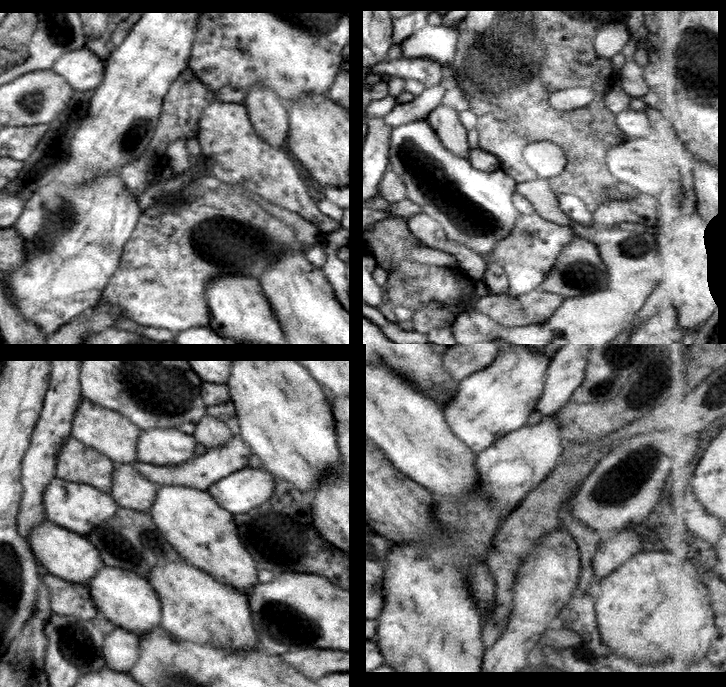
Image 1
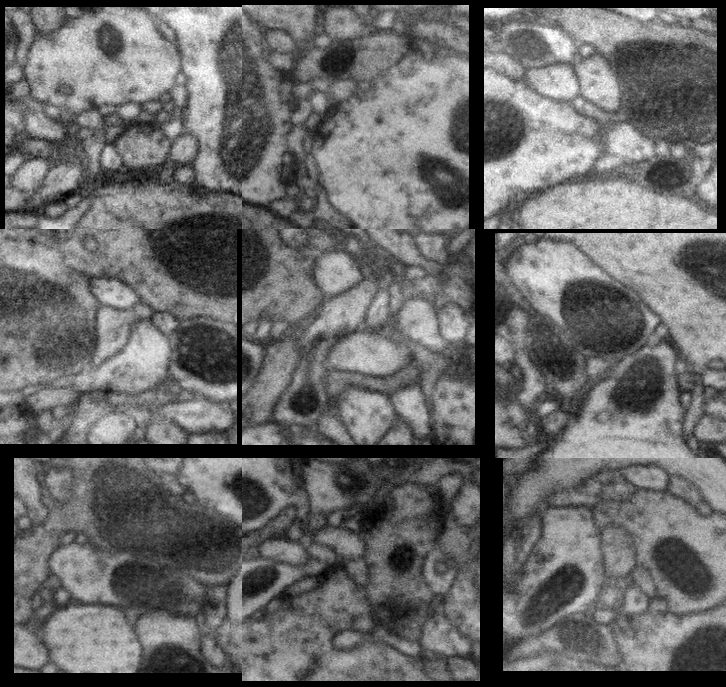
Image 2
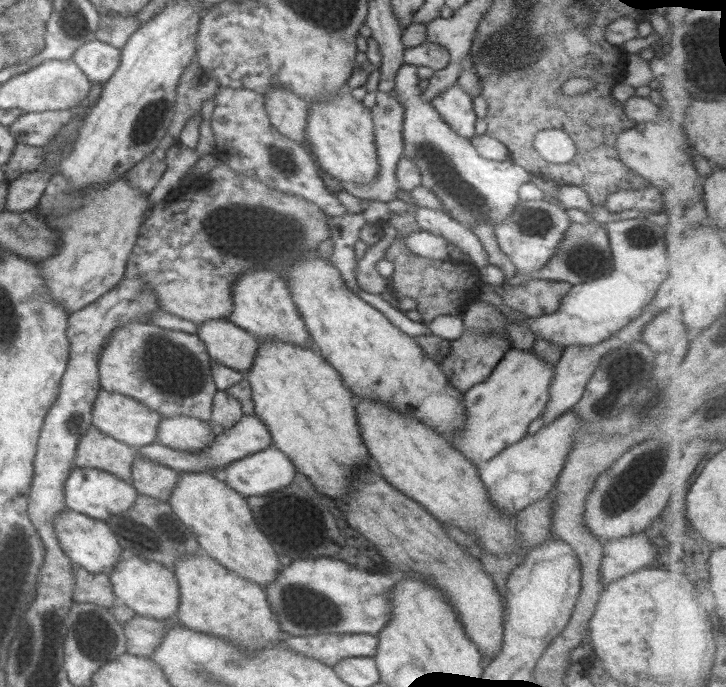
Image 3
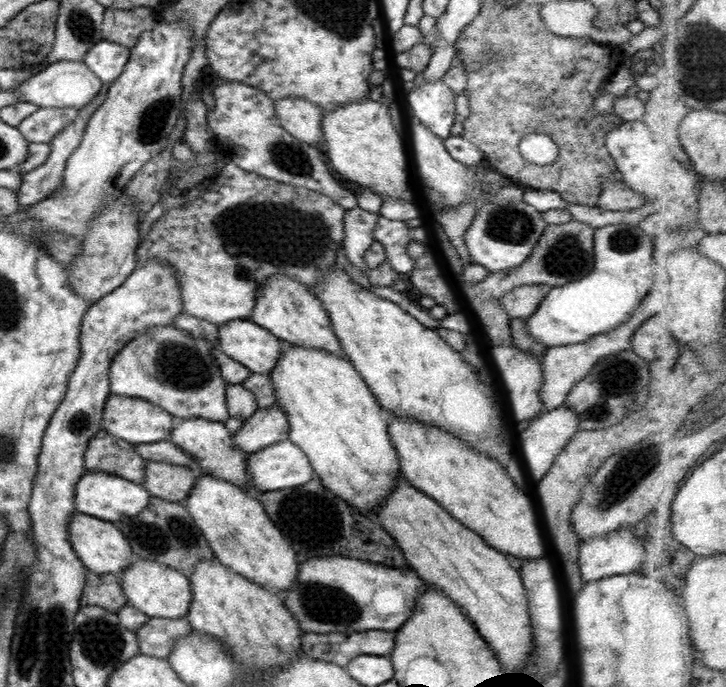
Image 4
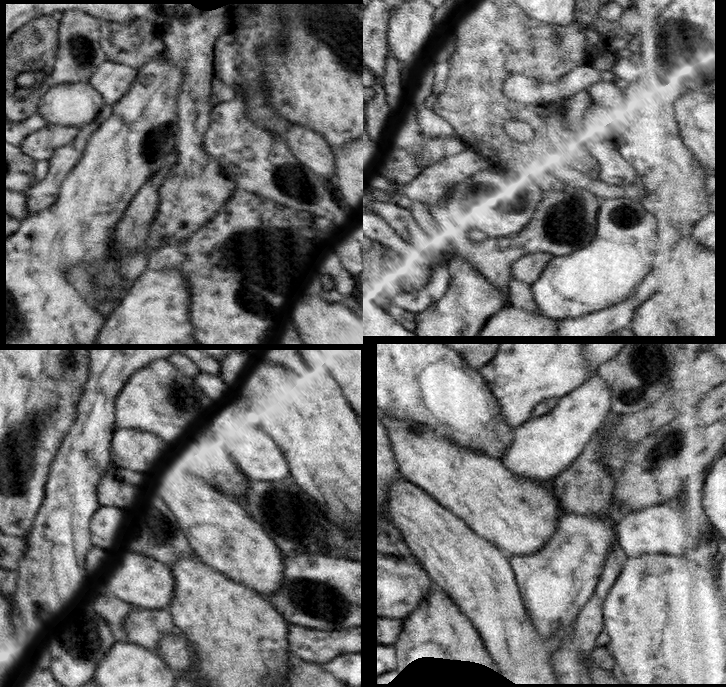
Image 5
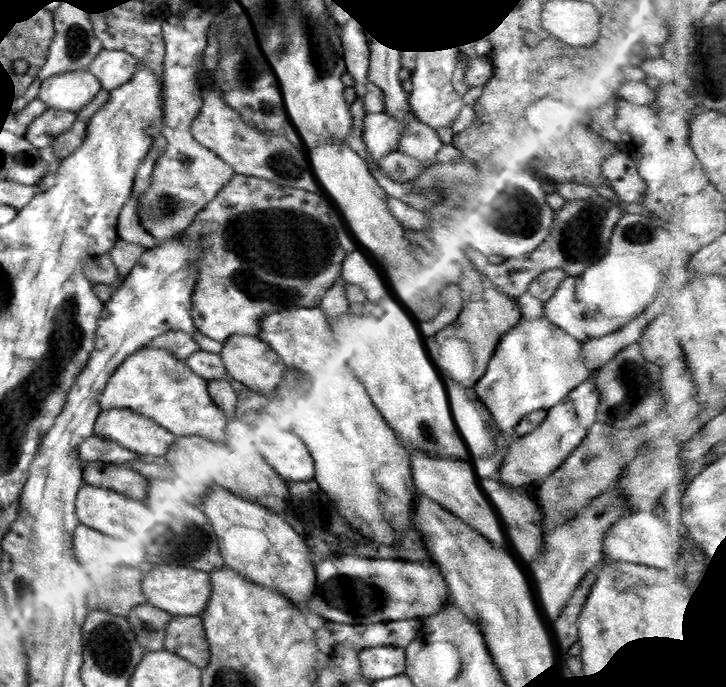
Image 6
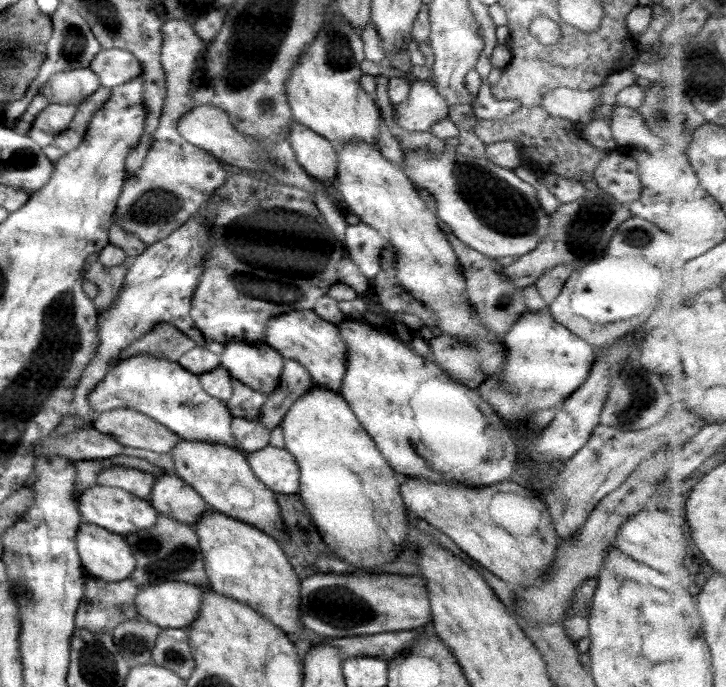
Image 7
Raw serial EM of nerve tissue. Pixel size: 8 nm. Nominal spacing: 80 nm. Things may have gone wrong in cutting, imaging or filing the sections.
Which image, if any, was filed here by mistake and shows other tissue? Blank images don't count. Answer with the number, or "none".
2

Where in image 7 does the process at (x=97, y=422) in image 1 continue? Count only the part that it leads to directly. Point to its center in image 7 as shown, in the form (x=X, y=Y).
(x=129, y=429)

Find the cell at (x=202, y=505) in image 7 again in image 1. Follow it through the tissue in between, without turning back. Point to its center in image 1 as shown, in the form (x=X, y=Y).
(x=132, y=492)

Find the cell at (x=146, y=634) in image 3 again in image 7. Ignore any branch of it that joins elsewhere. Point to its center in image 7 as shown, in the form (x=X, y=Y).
(x=171, y=650)

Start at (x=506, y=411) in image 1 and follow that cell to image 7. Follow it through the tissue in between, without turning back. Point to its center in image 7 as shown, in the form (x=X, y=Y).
(x=544, y=364)

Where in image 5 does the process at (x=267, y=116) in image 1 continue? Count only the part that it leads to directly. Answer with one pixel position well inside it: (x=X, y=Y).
(x=307, y=146)

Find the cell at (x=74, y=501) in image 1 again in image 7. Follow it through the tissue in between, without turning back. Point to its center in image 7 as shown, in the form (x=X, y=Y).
(x=114, y=510)

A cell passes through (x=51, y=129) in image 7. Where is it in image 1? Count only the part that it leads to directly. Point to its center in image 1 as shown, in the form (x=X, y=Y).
(x=16, y=143)

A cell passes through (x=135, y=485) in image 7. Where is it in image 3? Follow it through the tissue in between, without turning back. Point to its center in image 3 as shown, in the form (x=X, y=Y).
(x=97, y=452)

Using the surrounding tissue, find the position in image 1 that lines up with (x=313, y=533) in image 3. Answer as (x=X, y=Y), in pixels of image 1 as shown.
(x=298, y=550)

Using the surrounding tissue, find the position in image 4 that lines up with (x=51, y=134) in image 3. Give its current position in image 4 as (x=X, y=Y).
(x=58, y=132)

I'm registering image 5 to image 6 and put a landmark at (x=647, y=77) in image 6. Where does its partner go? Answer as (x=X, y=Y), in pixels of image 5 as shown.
(x=613, y=75)

